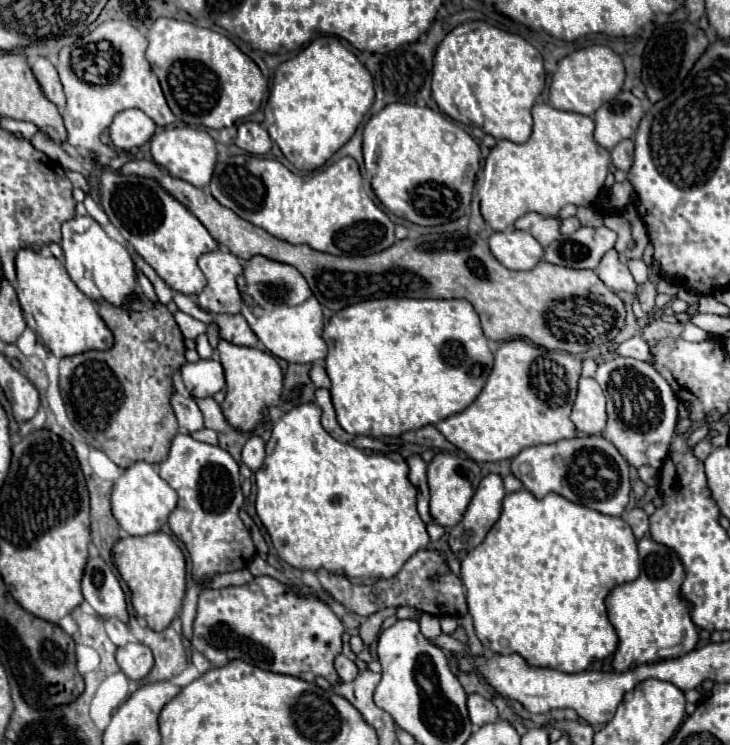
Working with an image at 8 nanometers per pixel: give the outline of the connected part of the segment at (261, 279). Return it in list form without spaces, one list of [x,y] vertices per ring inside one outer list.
[[[253,256],[243,260],[243,274],[237,278],[237,286],[243,302],[241,314],[273,356],[297,364],[313,364],[327,356],[327,344],[321,338],[321,304],[315,294],[311,294],[311,288],[299,270],[265,256]]]

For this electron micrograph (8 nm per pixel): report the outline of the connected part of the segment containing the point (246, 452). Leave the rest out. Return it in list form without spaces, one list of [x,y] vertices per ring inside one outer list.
[[[251,436],[247,440],[247,444],[243,446],[243,462],[251,468],[251,472],[259,470],[259,466],[263,464],[265,458],[265,444],[259,436]]]

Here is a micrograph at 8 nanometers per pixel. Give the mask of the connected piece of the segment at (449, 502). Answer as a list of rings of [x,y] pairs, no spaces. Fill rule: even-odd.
[[[439,452],[427,467],[427,482],[430,492],[429,506],[433,522],[441,524],[441,526],[449,526],[449,528],[455,526],[463,518],[463,512],[465,512],[467,504],[471,502],[481,478],[483,478],[481,468],[471,458],[459,460],[457,456]]]

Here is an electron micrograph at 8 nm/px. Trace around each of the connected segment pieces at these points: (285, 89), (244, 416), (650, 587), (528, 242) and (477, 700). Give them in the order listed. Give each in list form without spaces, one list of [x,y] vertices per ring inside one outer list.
[[[319,36],[295,58],[277,66],[271,82],[270,95],[264,110],[264,126],[274,144],[281,148],[283,156],[297,170],[315,170],[323,166],[349,138],[355,134],[363,116],[371,108],[375,98],[373,78],[369,70],[349,52],[335,36]]]
[[[221,340],[217,350],[219,350],[219,360],[225,368],[225,380],[227,380],[225,402],[221,406],[223,416],[233,428],[241,432],[253,432],[257,426],[265,422],[269,410],[281,402],[281,392],[283,392],[281,368],[271,354],[261,352],[257,348],[237,346]]]
[[[651,536],[639,540],[641,576],[633,582],[615,586],[607,596],[609,620],[619,636],[619,648],[613,658],[613,668],[623,672],[639,664],[653,664],[667,658],[679,658],[691,652],[699,642],[699,628],[691,620],[691,602],[681,596],[685,578],[683,562],[667,546],[659,546]]]
[[[515,228],[491,234],[489,248],[509,270],[531,270],[543,256],[541,244],[531,234]]]
[[[469,694],[467,708],[469,708],[469,718],[471,718],[473,726],[477,726],[477,728],[497,720],[497,708],[493,706],[493,702],[479,694]]]

